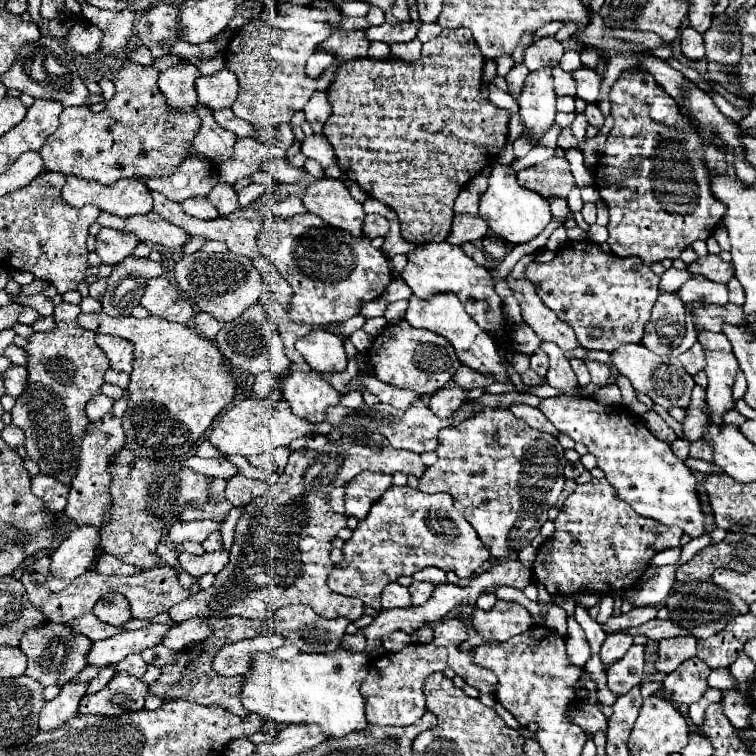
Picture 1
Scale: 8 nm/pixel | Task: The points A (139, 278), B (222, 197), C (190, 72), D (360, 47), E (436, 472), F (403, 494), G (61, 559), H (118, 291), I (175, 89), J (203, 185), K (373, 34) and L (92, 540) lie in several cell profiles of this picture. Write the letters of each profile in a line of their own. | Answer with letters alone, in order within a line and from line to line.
A H
B
C I
D
E
F
G L
J
K

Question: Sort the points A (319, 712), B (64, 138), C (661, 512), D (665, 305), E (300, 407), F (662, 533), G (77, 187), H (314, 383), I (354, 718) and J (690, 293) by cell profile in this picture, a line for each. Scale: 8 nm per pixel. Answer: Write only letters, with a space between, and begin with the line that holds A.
A I
B
C
D
E H
F
G
J

